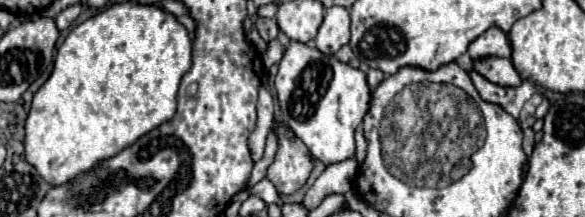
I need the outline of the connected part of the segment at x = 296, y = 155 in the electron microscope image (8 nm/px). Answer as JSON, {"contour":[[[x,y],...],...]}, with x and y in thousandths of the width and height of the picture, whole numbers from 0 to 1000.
{"contour":[[[468,562],[465,599],[475,636],[475,700],[458,765],[455,820],[468,839],[479,903],[496,903],[509,885],[530,820],[537,728],[520,654],[489,581],[489,562]]]}

